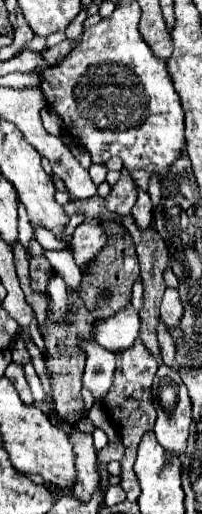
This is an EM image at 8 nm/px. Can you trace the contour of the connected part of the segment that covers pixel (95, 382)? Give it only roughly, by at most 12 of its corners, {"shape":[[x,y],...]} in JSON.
{"shape":[[82,341],[86,369],[82,383],[94,403],[112,385],[114,353],[96,341]]}

